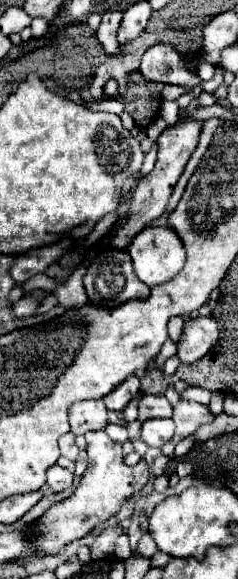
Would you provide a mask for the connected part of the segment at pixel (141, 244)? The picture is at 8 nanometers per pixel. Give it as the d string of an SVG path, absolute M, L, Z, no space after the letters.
M143 228L127 248L135 274L147 286L169 282L185 264L185 248L171 228Z

